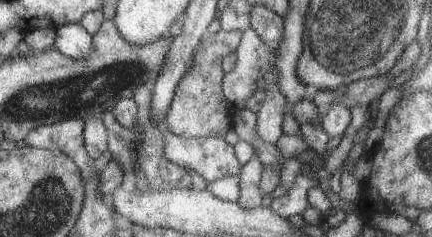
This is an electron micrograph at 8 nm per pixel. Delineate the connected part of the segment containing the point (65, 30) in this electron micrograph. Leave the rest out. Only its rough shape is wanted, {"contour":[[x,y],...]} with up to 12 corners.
{"contour":[[80,23],[54,31],[54,49],[70,59],[92,51],[92,37]]}

